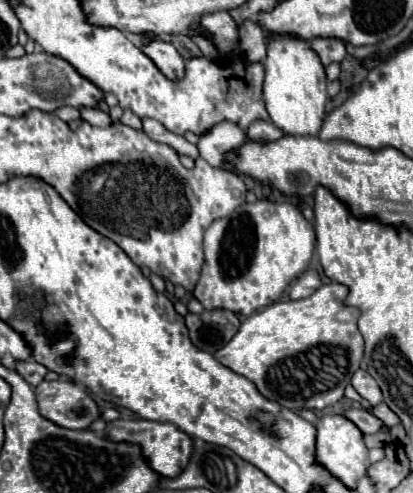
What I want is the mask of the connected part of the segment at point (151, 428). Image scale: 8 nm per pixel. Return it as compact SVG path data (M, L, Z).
M116 419L108 423L106 429L106 437L114 439L114 441L130 441L130 443L140 443L142 445L142 453L148 457L152 469L156 473L160 473L162 477L174 477L178 475L178 471L182 471L182 467L186 467L190 453L192 453L192 439L182 433L176 425L172 423L156 423L156 421L146 421L146 419Z

